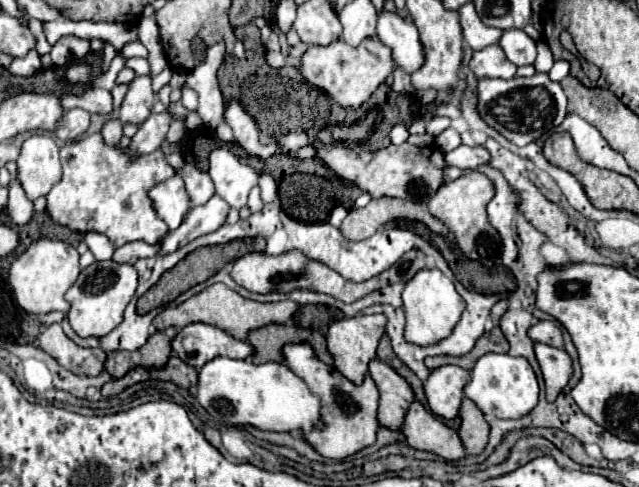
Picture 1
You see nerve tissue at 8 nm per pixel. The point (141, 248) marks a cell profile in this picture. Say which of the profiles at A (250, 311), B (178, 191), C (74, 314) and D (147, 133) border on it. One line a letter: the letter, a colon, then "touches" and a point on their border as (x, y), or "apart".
A: apart
B: apart
C: touches (121, 263)
D: apart

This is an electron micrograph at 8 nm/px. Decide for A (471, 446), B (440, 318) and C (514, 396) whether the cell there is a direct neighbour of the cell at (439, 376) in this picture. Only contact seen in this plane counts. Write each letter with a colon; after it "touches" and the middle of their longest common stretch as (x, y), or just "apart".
A: touches (460, 405)
B: apart
C: touches (467, 383)

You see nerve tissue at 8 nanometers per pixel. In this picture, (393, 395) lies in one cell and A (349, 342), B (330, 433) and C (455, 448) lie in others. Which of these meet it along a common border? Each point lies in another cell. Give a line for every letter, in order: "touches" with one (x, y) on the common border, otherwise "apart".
A: touches (369, 363)
B: touches (379, 397)
C: touches (406, 414)

